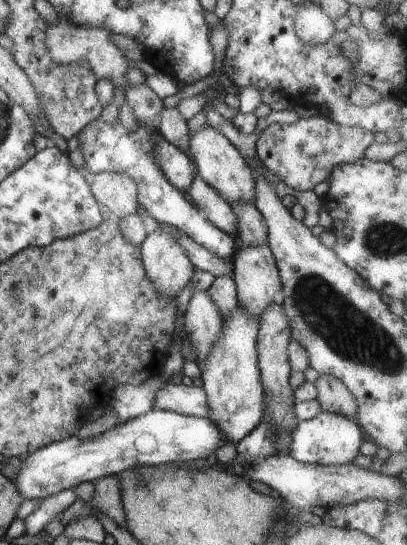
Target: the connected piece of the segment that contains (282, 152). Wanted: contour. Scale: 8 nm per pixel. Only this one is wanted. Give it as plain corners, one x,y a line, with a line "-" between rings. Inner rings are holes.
321,113
319,116
300,118
292,124
273,124
266,127
256,141
256,154
264,166
276,175
284,184
295,191
314,190
316,185
328,181
334,167
344,163
354,163
364,158
364,151
375,142
374,133
364,129
340,126
338,123
326,119

